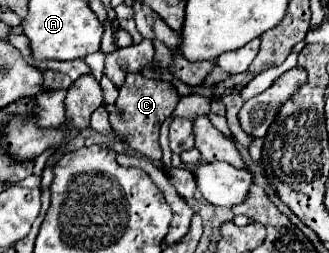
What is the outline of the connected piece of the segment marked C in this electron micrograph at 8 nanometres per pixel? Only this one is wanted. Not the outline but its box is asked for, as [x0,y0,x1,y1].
[109,72,179,162]

